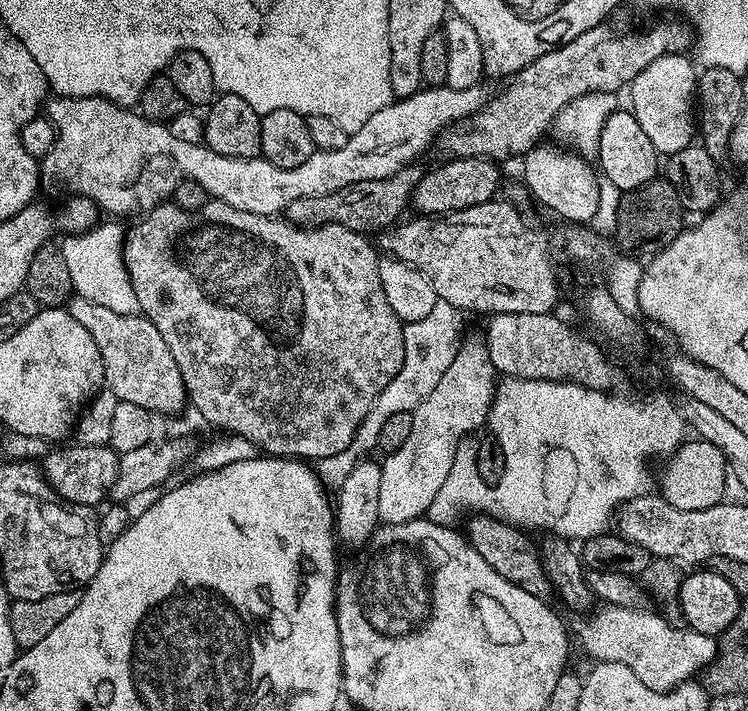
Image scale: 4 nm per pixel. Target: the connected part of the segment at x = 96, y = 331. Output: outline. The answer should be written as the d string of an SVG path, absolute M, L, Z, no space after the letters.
M73 295L67 301L68 312L83 328L90 330L102 354L104 386L116 400L131 402L151 413L172 416L185 409L187 391L178 364L163 341L158 328L143 314L119 315L85 296Z

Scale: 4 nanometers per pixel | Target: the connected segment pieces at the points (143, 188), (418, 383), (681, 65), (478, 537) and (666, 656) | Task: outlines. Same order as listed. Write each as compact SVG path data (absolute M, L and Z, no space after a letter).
M480 84L470 86L470 90L454 90L447 86L424 86L412 96L401 96L392 103L382 106L357 132L349 135L346 146L338 146L338 150L317 150L298 166L283 168L274 166L274 162L260 156L227 156L210 150L201 142L181 142L170 134L167 123L158 120L147 120L139 111L129 110L125 105L116 104L104 96L66 96L52 98L47 101L46 115L56 127L54 146L42 158L42 172L45 177L60 180L65 193L73 196L85 196L96 203L97 208L105 213L113 212L113 217L124 218L131 212L146 214L151 208L165 203L175 197L176 188L183 180L193 180L206 190L214 200L226 202L226 206L234 206L234 210L246 210L246 214L262 214L274 216L283 213L298 198L314 198L322 194L334 194L334 190L342 190L358 182L370 182L378 178L390 178L390 174L398 174L398 170L415 165L416 160L428 147L437 143L438 137L451 124L458 123L468 116L474 115L489 103L490 96L483 92Z
M437 297L434 307L426 317L417 322L406 322L403 330L403 366L398 374L386 384L382 394L374 400L374 405L362 420L361 426L355 431L354 438L342 454L334 454L330 458L319 461L318 475L325 485L338 486L354 470L356 463L362 459L371 457L380 446L382 425L393 414L414 412L438 386L438 381L446 372L447 367L454 362L462 343L462 319L460 309Z
M669 54L658 58L650 62L642 74L635 76L630 85L630 110L638 118L638 126L642 126L650 142L654 142L654 150L664 158L693 143L698 132L698 116L694 111L698 68L688 58L684 54Z
M472 514L468 520L468 532L466 531L468 545L474 550L478 550L478 554L482 554L482 558L486 558L486 564L494 566L494 570L498 570L498 574L502 574L502 578L514 582L514 586L522 586L522 590L535 596L551 597L554 589L544 569L537 541L535 539L532 541L528 536L531 535L517 525L510 524L506 520L499 520L496 516L483 514Z
M604 606L601 609L601 612L593 611L577 619L580 621L576 624L576 632L574 628L575 639L576 636L580 639L581 646L593 656L593 661L601 664L622 662L622 666L630 666L630 670L654 690L670 692L689 683L716 658L718 640L715 636L698 634L684 626L675 628L662 617L640 608Z

